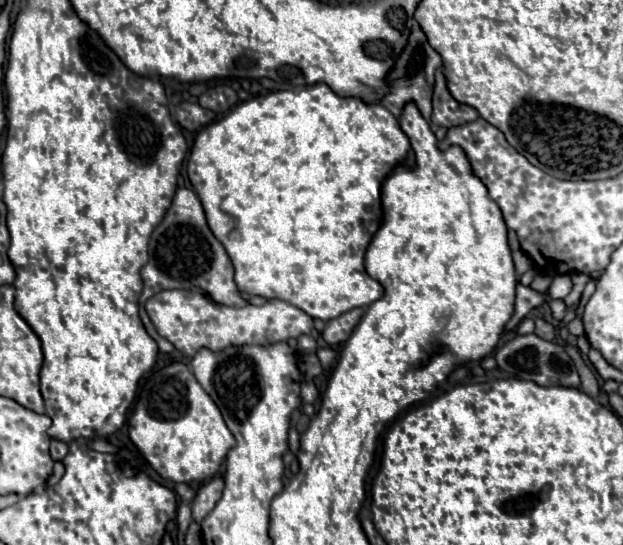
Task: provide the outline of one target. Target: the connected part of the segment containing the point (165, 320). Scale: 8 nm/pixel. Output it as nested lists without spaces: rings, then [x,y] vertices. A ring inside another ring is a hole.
[[[182,290],[158,292],[146,302],[146,312],[158,334],[188,358],[192,358],[200,348],[210,348],[216,352],[228,344],[274,344],[288,338],[298,338],[300,334],[310,334],[314,326],[312,316],[284,300],[270,300],[262,306],[250,304],[244,308],[230,308],[214,304],[202,294],[186,296]]]

